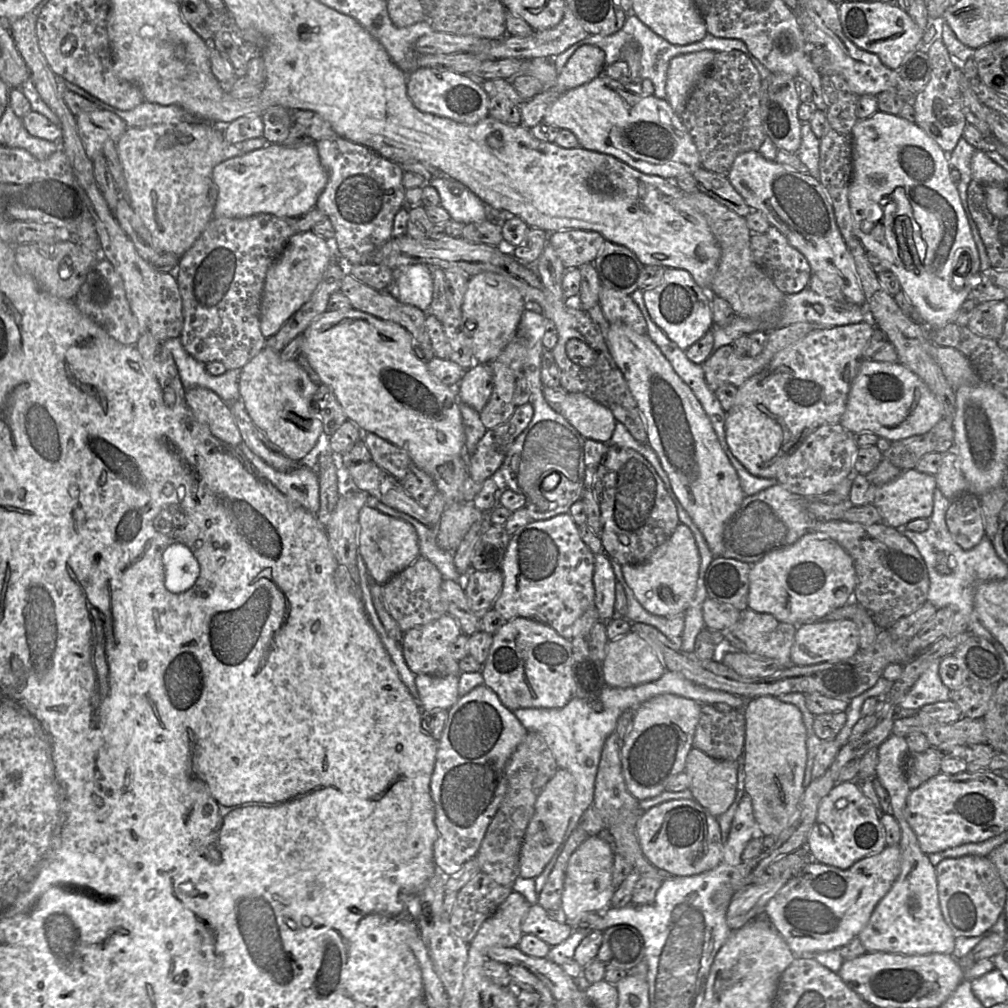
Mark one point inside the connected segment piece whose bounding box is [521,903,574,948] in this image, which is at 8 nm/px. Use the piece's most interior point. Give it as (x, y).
(536, 921)

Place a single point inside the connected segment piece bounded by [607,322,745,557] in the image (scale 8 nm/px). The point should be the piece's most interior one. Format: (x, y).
(702, 477)

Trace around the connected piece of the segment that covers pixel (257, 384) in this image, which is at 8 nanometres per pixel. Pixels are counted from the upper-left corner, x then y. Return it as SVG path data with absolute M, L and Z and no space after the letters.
M264 346L260 352L252 358L240 370L240 398L253 420L254 424L264 435L290 459L302 461L312 450L325 444L323 423L314 405L314 395L319 386L314 383L307 372L296 360L282 360L280 352Z

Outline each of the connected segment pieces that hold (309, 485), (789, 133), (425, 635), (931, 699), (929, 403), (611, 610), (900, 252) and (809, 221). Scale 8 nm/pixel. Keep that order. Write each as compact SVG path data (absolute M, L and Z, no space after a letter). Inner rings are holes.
M243 440L240 448L258 472L281 494L311 514L318 513L319 477L316 467L301 464L290 471L278 471L255 455Z
M771 73L771 76L762 80L761 116L763 128L766 135L772 140L778 150L791 154L797 154L801 145L802 122L798 117L798 110L801 105L796 79L782 73Z
M445 614L433 622L406 631L402 640L402 647L405 661L410 670L416 675L460 676L462 672L459 668L459 662L452 656L451 645L461 633L457 620L450 614Z
M940 660L926 668L899 703L900 708L918 710L921 707L950 699L950 690L939 676Z
M864 358L858 368L846 401L841 425L852 433L871 431L891 442L924 434L944 417L941 402L927 384L900 362Z
M602 551L595 556L593 583L595 589L595 607L599 621L608 623L615 617L616 578L610 558Z
M877 111L867 119L858 120L852 130L853 138L853 172L852 180L849 188L849 204L853 217L853 231L856 237L860 240L867 252L874 254L882 260L898 279L901 289L904 291L912 305L917 310L921 322L927 328L941 328L950 322L954 322L954 316L957 313L961 304L969 297L969 286L964 285L961 288L954 286L953 277L957 271L959 275L983 274L980 270L980 256L974 241L971 228L965 215L957 185L953 182L950 176L950 165L945 157L945 152L939 145L931 139L916 123L910 122L900 116ZM969 255L970 265L963 268L960 264L961 257Z
M759 151L739 154L727 176L753 211L761 212L807 259L812 274L835 284L848 301L866 305L866 298L853 267L853 257L837 226L834 209L821 182L805 171L795 171L765 159Z

